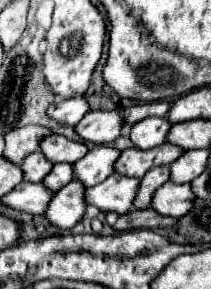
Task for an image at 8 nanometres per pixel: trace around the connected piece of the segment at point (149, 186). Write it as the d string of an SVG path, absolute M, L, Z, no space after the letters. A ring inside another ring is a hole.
M152 167L144 177L142 177L142 183L140 183L140 189L138 189L138 195L134 199L134 207L136 209L148 209L152 203L152 195L156 193L158 187L162 187L162 183L168 181L168 167Z

